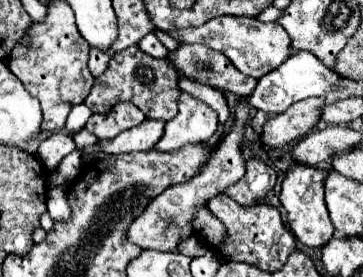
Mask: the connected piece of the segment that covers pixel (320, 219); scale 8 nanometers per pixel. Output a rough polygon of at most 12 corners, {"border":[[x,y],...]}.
{"border":[[292,163],[280,201],[288,229],[306,247],[334,235],[326,171]]}

